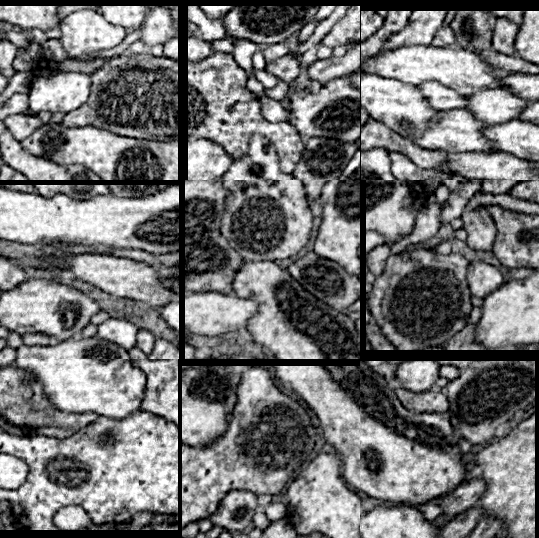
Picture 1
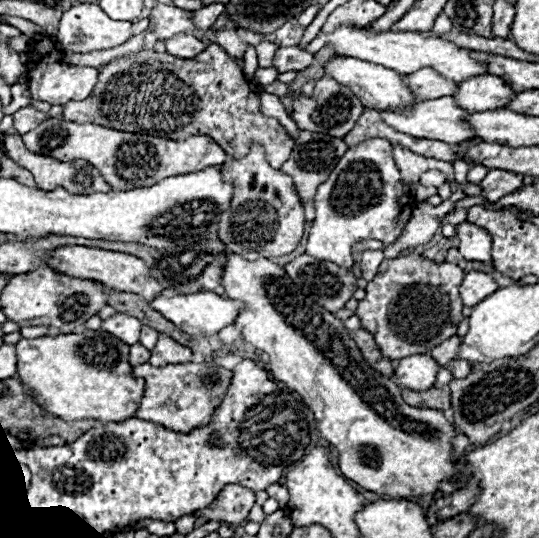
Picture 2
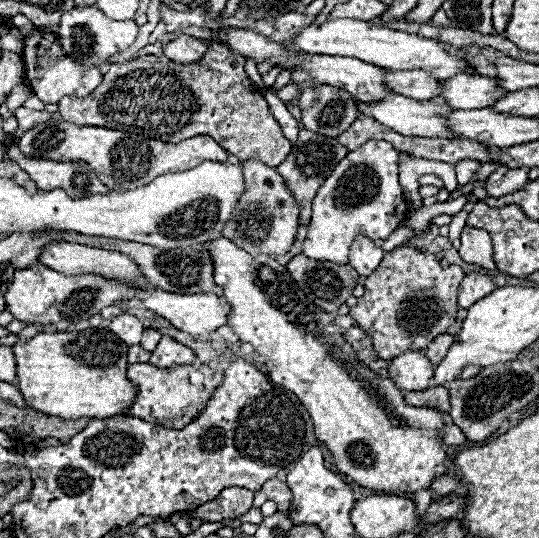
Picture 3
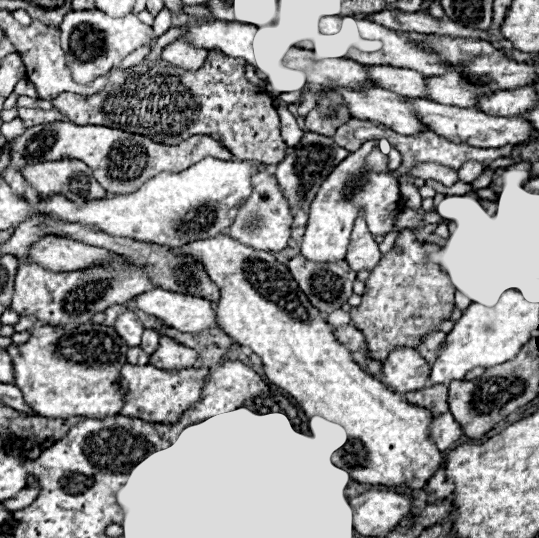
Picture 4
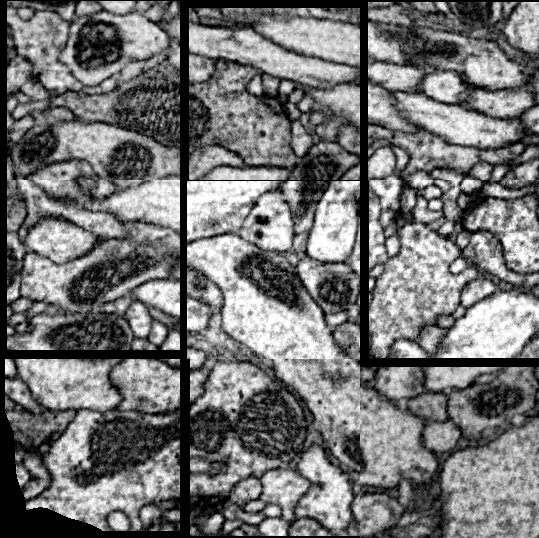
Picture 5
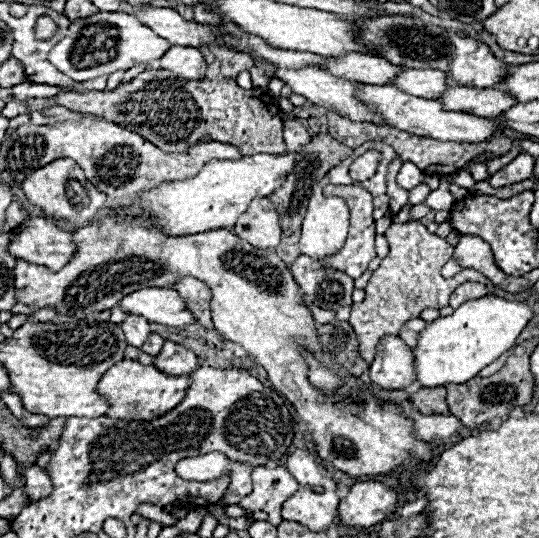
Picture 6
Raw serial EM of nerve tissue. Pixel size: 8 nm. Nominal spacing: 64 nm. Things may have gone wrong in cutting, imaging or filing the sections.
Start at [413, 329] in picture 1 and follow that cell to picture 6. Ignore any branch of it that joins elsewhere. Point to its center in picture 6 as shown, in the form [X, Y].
[410, 279]

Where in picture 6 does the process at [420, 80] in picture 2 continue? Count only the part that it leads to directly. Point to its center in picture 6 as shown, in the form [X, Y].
[368, 69]

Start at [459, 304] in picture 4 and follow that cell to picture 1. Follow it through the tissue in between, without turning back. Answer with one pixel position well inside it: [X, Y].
[483, 279]

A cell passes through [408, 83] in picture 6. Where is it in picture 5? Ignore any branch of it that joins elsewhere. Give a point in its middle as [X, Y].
[447, 86]

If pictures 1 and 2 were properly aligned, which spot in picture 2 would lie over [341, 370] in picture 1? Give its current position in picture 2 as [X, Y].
[339, 363]

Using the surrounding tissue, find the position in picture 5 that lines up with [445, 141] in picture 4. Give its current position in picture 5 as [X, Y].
[453, 142]

